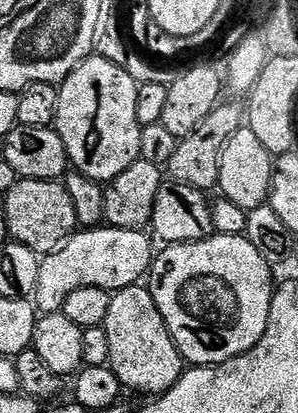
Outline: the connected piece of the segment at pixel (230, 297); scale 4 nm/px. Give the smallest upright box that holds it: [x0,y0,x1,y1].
[148,232,276,367]

